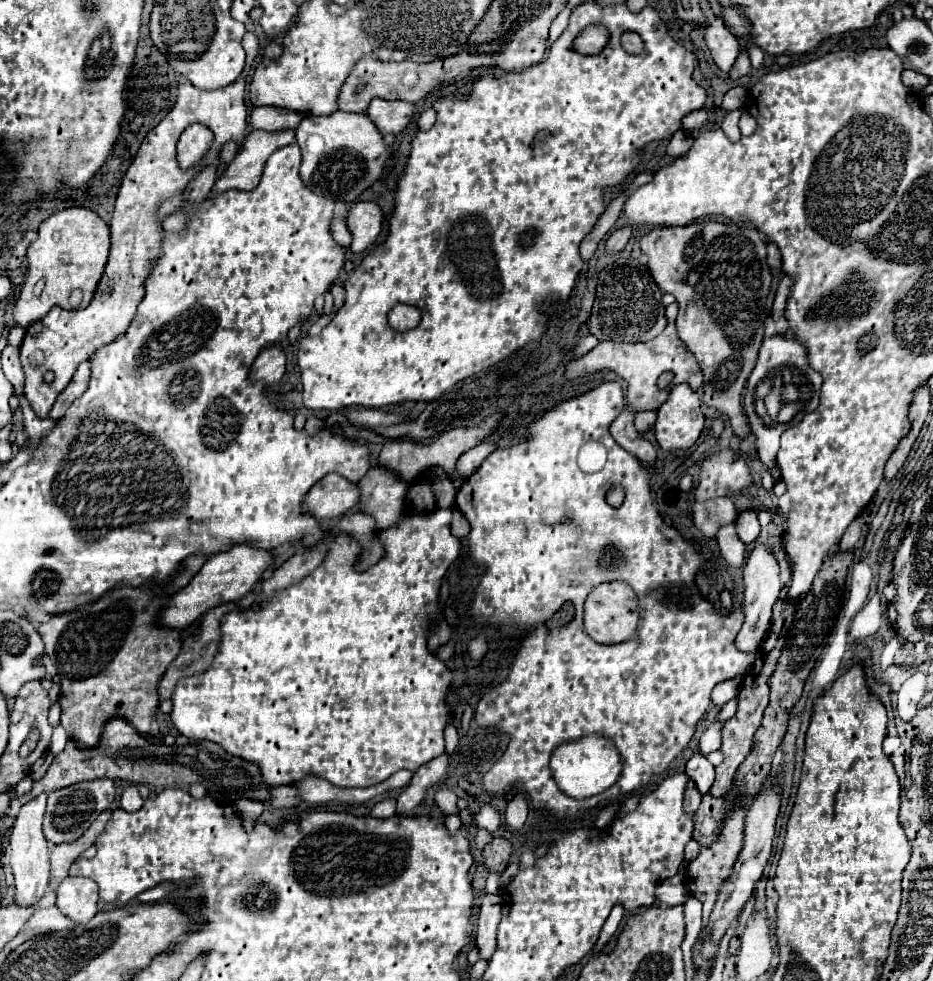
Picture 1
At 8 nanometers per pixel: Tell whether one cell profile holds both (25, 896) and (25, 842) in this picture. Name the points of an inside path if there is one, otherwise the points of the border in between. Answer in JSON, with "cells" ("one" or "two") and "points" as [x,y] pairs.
{"cells":"one","points":[[24,869]]}

